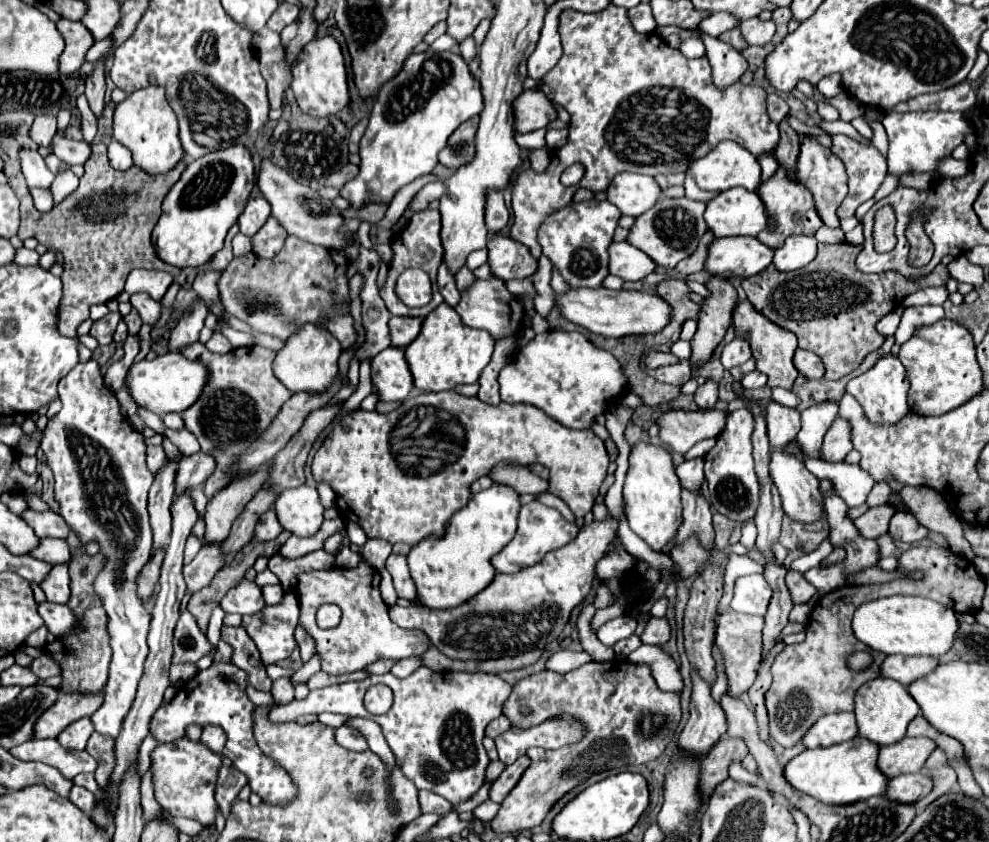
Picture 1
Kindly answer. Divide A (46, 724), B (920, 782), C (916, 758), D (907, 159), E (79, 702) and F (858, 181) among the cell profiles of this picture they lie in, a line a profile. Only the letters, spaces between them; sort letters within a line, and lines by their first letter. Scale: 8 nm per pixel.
A E
B
C
D
F

